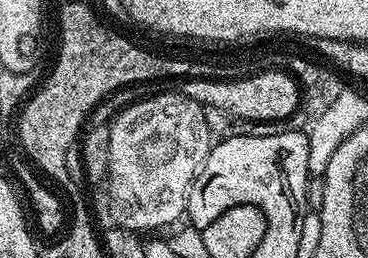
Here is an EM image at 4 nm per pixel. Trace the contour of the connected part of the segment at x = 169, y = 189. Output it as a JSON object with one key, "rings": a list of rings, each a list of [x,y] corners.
{"rings":[[[155,93],[148,99],[141,99],[138,103],[131,103],[125,107],[123,111],[118,113],[114,118],[114,122],[108,128],[108,173],[106,174],[105,190],[110,190],[110,207],[114,210],[114,219],[119,228],[142,233],[145,227],[166,227],[169,223],[177,224],[178,218],[183,218],[186,209],[186,196],[189,195],[191,186],[195,179],[198,178],[199,171],[202,170],[202,162],[208,157],[212,146],[212,138],[210,139],[210,123],[206,120],[208,115],[207,108],[201,103],[192,101],[186,95],[175,93],[175,95],[161,95]]]}

